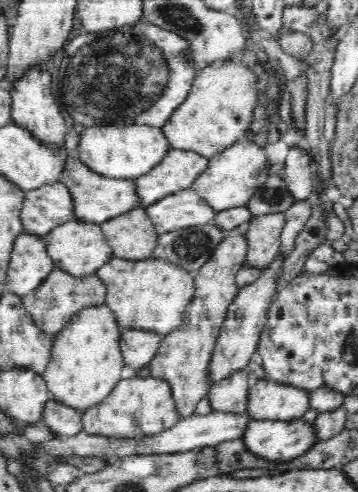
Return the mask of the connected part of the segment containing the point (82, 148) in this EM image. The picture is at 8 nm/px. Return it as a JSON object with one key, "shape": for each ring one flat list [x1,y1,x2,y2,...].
{"shape":[[128,123,84,128,78,143,79,161,87,164,91,171,115,179,134,179,149,173,172,149,161,127]]}

